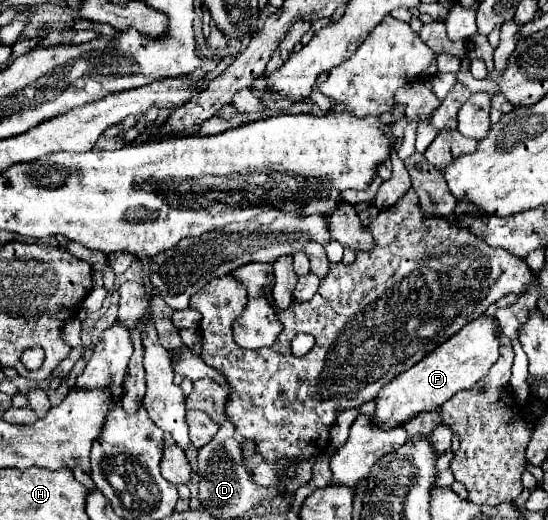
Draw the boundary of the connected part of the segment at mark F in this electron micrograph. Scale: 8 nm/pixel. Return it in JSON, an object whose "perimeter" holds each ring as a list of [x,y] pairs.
{"perimeter":[[[486,315],[464,325],[464,329],[460,329],[456,335],[444,341],[428,357],[424,357],[412,369],[400,373],[380,389],[378,397],[374,399],[376,411],[372,413],[372,423],[380,429],[400,427],[424,411],[434,411],[450,397],[454,397],[458,391],[472,389],[484,375],[488,375],[490,367],[496,363],[500,355],[500,343],[496,339],[496,333],[498,325]]]}

